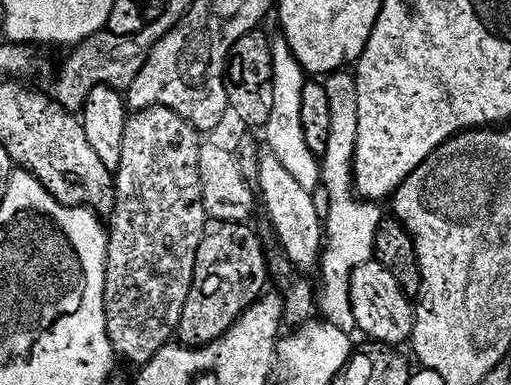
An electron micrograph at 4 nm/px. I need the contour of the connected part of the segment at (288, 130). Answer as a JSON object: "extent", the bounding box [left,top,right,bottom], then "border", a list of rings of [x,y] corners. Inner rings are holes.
{"extent":[266,38,322,193],"border":[[[276,38],[272,40],[272,65],[274,66],[274,110],[270,110],[270,118],[266,125],[268,132],[267,151],[286,166],[287,172],[297,180],[307,192],[315,193],[322,184],[322,164],[306,146],[306,134],[302,134],[302,90],[306,83],[304,67],[294,58],[287,40]]]}

